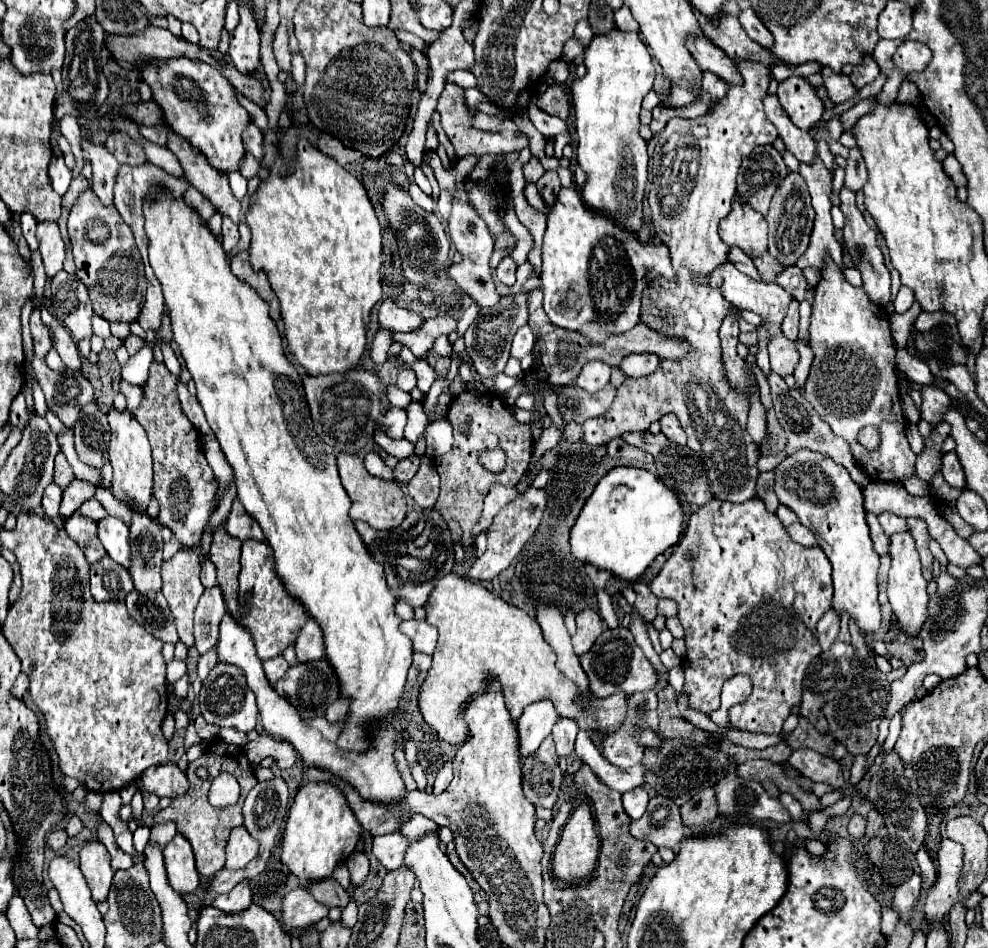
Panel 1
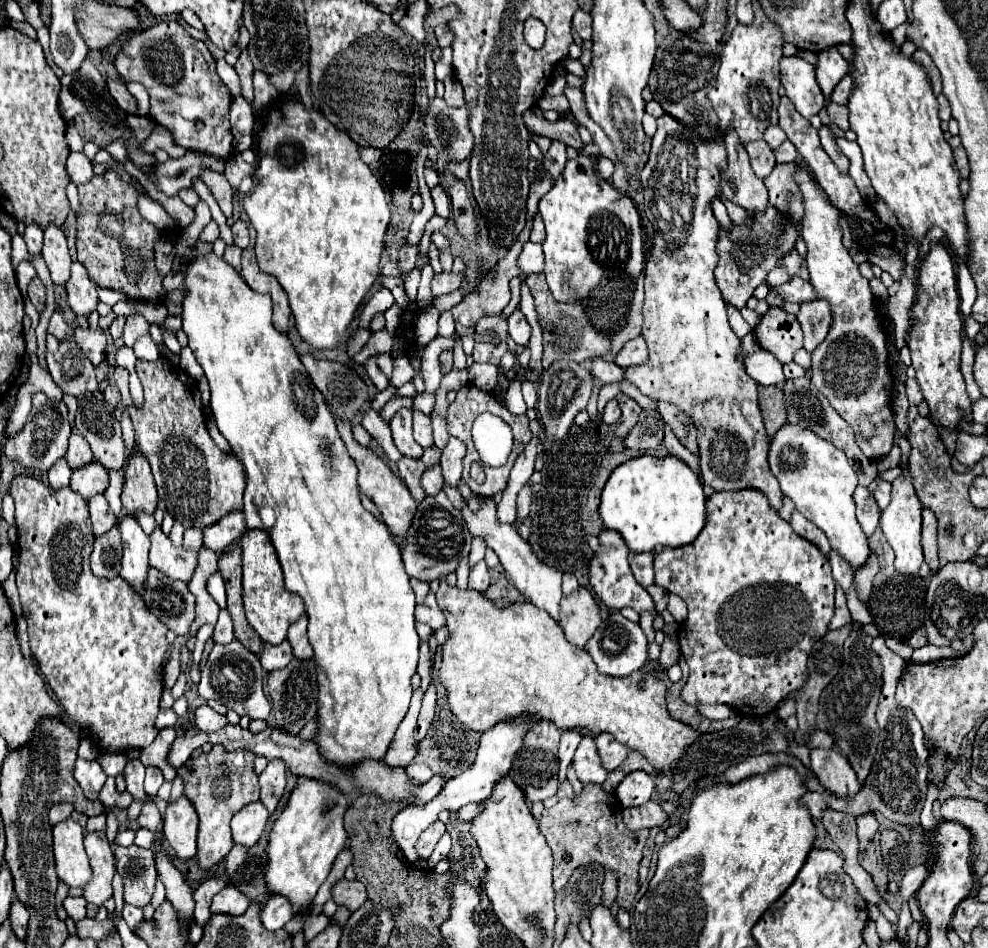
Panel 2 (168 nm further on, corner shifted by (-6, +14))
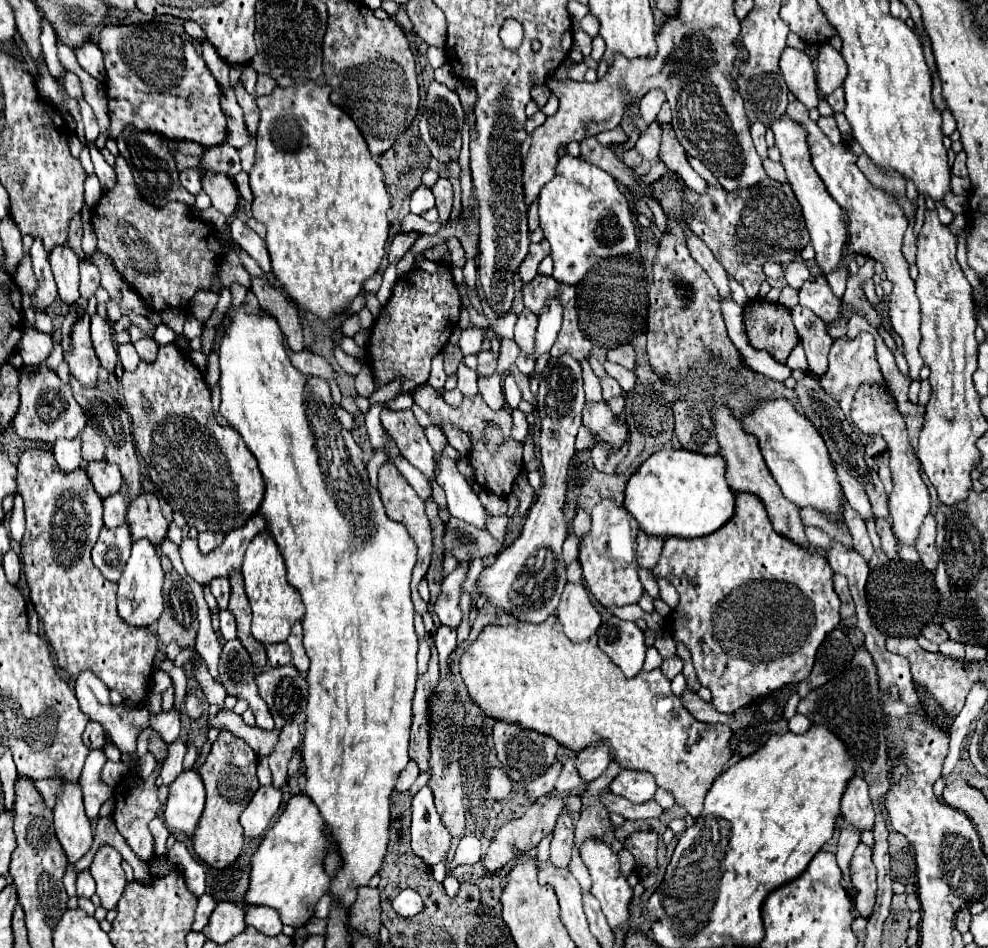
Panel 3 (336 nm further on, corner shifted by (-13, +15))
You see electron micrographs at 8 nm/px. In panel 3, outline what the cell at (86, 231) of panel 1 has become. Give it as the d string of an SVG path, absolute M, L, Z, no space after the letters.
M117 156L115 172L117 184L107 190L93 208L91 224L97 234L97 250L113 260L123 280L131 284L155 312L161 312L165 306L187 308L197 290L211 286L217 258L213 228L193 218L191 208L181 202L167 202L157 208L141 198L123 156Z

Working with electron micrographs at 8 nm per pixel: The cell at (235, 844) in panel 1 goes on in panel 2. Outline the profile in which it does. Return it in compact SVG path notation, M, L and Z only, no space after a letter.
M254 801L244 805L234 817L232 817L232 837L234 843L252 847L260 839L264 825L268 819L268 809L262 805L262 801Z

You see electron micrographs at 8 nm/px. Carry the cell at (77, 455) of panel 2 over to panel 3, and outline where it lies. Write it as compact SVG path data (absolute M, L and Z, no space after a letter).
M85 426L81 432L81 456L83 460L105 460L105 446L101 444L101 438L91 426Z

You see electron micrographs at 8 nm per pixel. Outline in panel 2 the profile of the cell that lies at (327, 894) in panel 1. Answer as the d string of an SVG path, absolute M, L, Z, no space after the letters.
M342 879L332 887L332 899L336 901L336 905L344 905L350 913L354 913L362 903L366 903L368 895L366 887L360 881Z

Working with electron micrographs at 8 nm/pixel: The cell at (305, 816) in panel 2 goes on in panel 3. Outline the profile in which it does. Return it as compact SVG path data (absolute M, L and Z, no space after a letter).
M305 794L291 796L285 812L281 812L275 826L267 830L261 846L251 858L251 884L245 902L279 910L283 924L293 928L305 926L313 918L319 898L329 892L331 878L323 872L329 850L333 850L333 840L327 834L327 824L319 816L317 806Z

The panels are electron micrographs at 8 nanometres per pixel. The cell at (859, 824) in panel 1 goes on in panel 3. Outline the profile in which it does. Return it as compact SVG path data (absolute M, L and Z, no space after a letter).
M859 844L853 860L851 860L851 872L853 872L853 886L857 888L855 906L859 910L859 916L871 918L875 912L875 894L877 894L877 872L871 862L871 848L867 844Z

